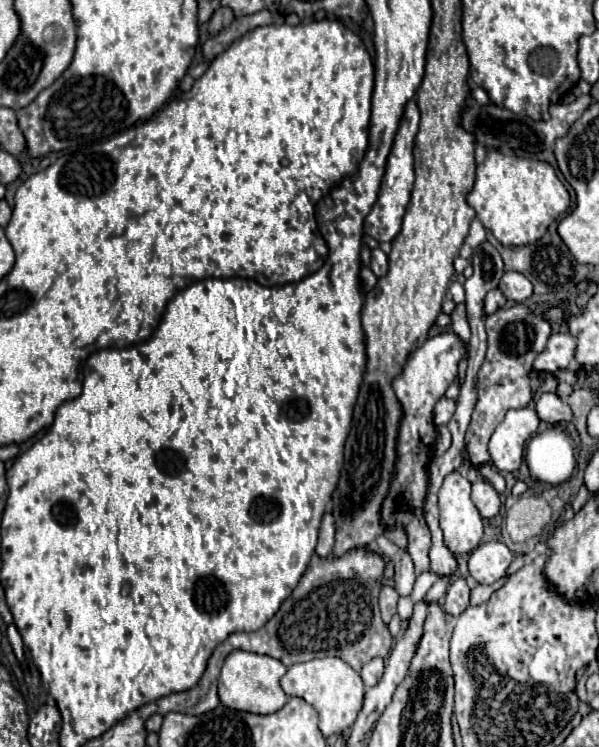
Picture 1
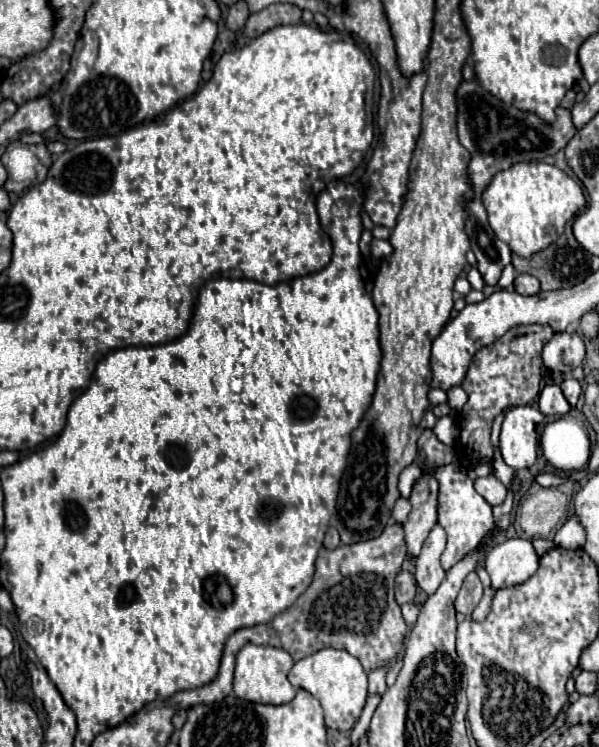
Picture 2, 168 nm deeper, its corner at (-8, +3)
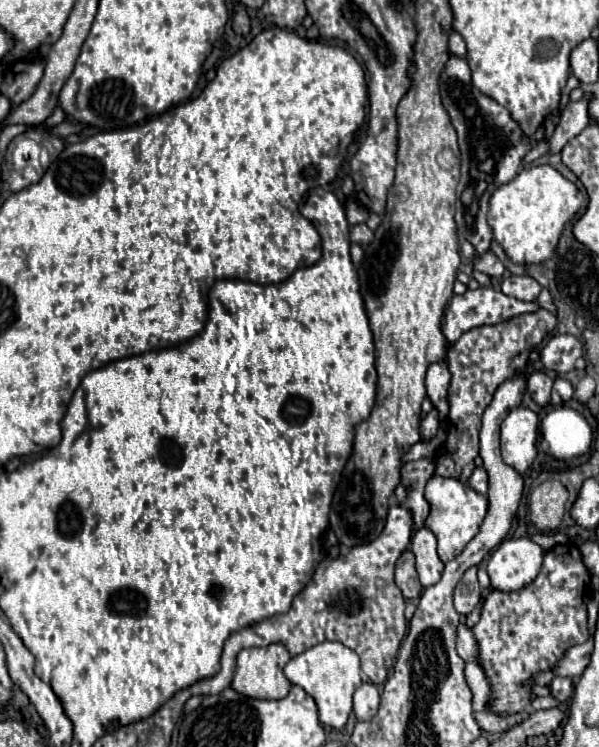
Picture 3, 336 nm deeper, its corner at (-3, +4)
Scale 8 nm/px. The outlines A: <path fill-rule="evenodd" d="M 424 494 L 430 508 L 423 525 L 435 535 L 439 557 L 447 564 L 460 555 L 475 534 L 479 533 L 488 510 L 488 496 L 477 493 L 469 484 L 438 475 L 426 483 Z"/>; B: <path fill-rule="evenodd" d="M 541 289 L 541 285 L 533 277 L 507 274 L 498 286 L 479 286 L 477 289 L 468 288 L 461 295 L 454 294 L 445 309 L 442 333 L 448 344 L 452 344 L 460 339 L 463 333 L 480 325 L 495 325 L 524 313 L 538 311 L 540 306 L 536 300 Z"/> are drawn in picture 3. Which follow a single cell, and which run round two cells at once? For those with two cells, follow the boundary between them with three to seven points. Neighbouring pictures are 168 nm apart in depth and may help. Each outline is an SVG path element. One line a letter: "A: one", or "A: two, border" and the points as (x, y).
A: one
B: two, border (498, 285), (509, 296), (535, 302)

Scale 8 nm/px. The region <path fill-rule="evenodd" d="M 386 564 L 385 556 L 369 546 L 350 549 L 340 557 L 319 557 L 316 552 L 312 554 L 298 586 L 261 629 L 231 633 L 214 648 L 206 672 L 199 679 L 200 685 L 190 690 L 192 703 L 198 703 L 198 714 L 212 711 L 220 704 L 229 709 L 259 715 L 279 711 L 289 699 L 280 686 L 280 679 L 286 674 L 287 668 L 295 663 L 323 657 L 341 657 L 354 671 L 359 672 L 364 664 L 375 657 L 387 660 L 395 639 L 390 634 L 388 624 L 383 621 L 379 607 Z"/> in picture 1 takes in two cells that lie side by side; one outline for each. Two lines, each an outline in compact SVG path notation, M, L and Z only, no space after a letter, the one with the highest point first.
M369 546L350 549L340 557L319 557L316 552L312 554L298 586L261 629L252 632L231 633L214 648L212 656L208 660L206 672L199 679L200 685L190 690L192 703L194 701L198 703L198 714L212 711L221 704L217 692L218 679L224 660L232 651L242 650L269 655L284 664L286 668L290 668L295 663L303 663L316 658L341 657L354 671L359 672L364 664L375 657L387 660L395 639L390 634L388 624L383 621L379 607L379 594L383 587L382 580L386 564L385 556Z
M242 650L232 651L224 660L218 679L217 692L221 705L259 715L279 711L289 699L280 686L280 679L286 671L284 664L269 655Z

